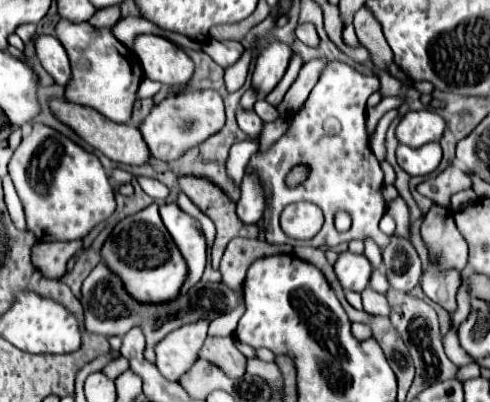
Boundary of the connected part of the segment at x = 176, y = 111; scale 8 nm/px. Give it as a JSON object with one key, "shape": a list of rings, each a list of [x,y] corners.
{"shape":[[[204,89],[204,91],[190,91],[180,93],[176,97],[168,97],[162,103],[154,105],[146,121],[138,127],[142,137],[148,139],[148,149],[154,157],[172,161],[188,149],[188,145],[198,145],[198,141],[208,139],[210,135],[218,133],[224,125],[224,103],[222,97],[216,95],[216,91]]]}

